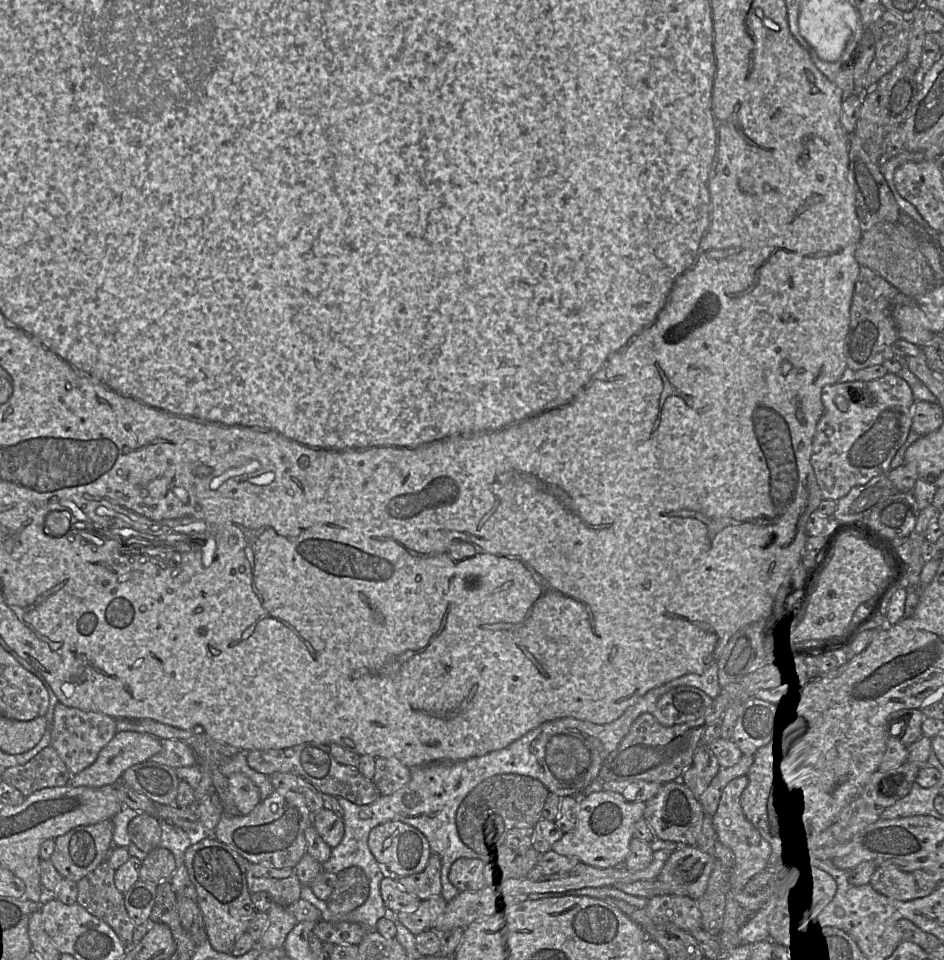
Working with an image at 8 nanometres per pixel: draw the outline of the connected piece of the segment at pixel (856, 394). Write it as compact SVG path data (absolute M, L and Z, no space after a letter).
M888 372L876 380L826 385L822 388L821 399L824 412L813 438L811 465L823 498L839 500L853 487L864 485L873 477L887 474L891 470L891 461L911 430L915 398L905 380Z

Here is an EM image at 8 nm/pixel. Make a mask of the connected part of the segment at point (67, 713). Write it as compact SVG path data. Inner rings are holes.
M58 702L58 709L54 716L52 748L65 764L69 774L74 777L95 762L102 748L113 739L117 732L115 720L95 718L80 711L62 707Z

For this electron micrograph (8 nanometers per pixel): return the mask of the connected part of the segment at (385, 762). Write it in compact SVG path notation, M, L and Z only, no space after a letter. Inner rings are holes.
M376 757L372 778L380 795L389 795L402 788L410 780L410 770L395 757Z

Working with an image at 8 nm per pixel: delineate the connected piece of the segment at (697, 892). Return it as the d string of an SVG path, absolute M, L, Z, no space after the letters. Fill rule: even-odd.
M679 845L672 851L657 879L670 885L670 894L688 896L697 901L705 892L714 868L711 855L694 845Z

